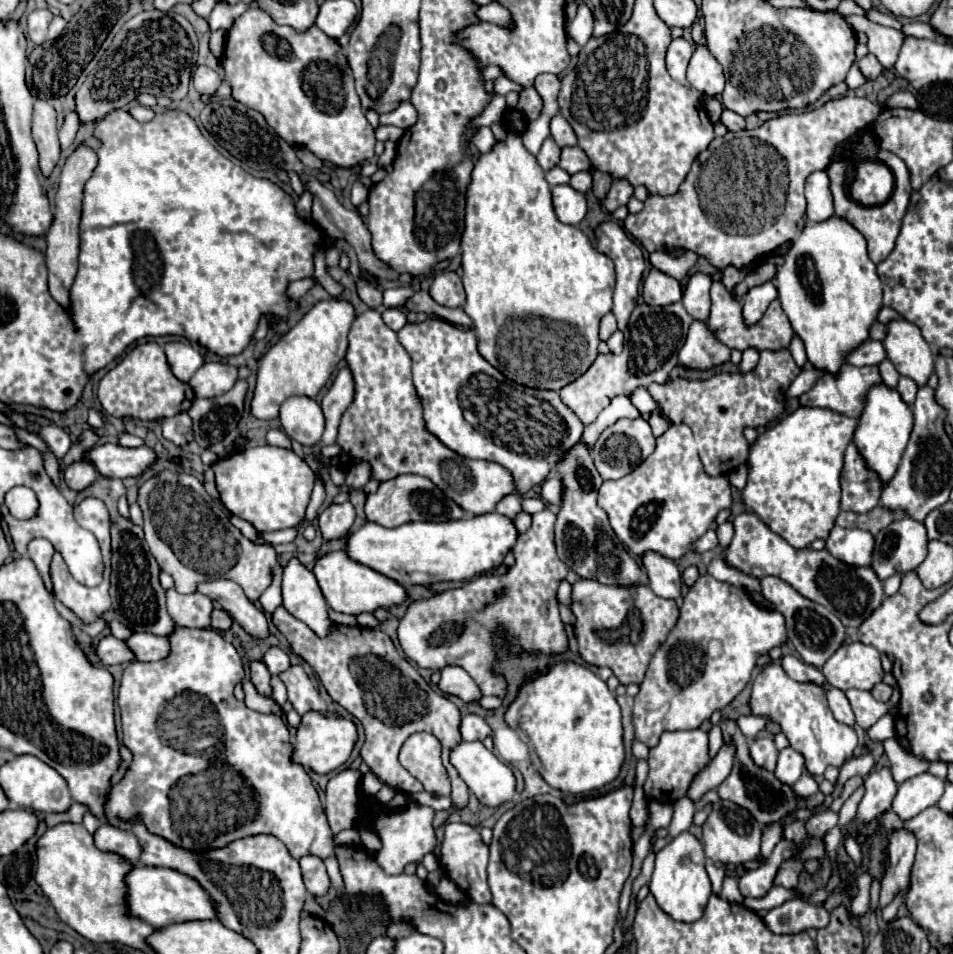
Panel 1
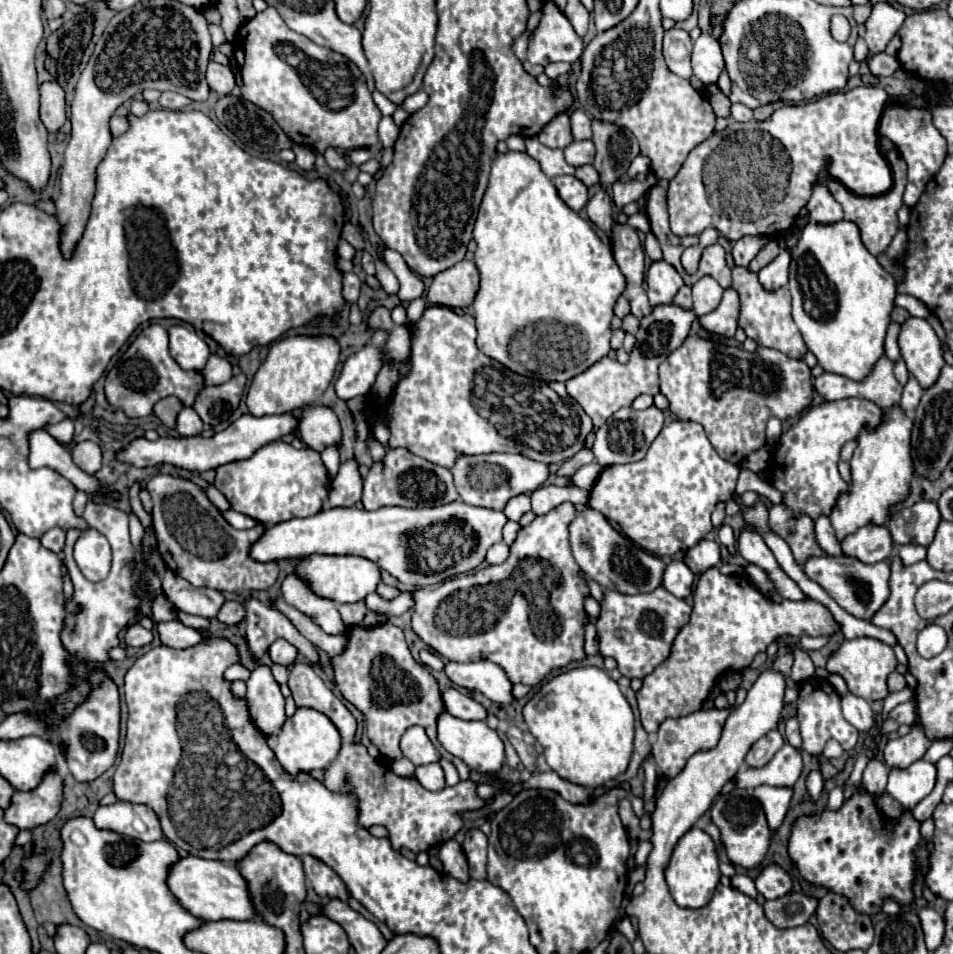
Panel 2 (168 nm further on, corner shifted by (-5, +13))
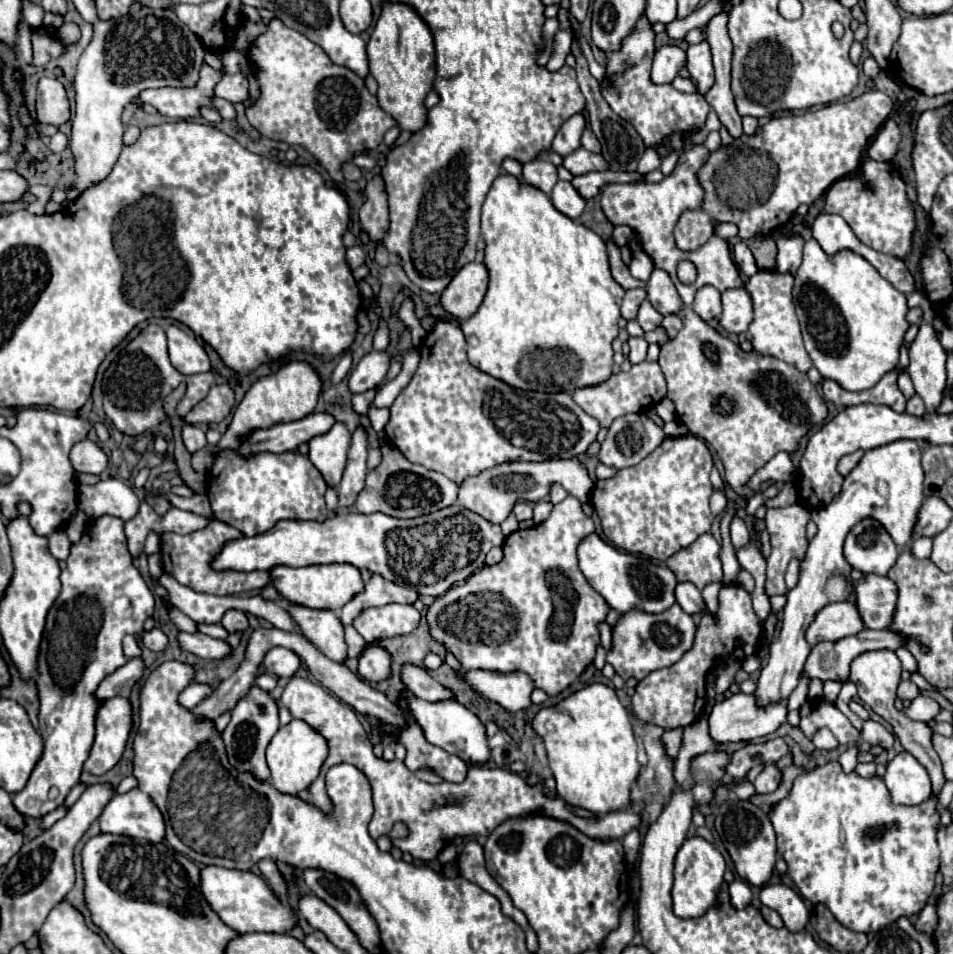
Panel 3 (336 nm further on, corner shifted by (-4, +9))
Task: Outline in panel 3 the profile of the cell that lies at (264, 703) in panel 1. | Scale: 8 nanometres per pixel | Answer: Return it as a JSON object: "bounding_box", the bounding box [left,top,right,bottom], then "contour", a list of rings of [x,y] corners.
{"bounding_box":[178,683,212,709],"contour":[[[192,683],[192,685],[188,685],[188,687],[178,695],[178,705],[180,705],[180,707],[186,707],[186,709],[192,709],[194,705],[198,705],[198,703],[200,703],[204,697],[208,697],[210,693],[212,693],[212,687]]]}

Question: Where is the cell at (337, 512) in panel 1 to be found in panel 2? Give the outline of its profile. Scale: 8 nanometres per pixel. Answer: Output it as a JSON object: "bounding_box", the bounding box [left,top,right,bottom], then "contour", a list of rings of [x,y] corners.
{"bounding_box":[329,461,361,507],"contour":[[[345,461],[329,485],[329,507],[353,507],[361,501],[361,477],[355,461]]]}

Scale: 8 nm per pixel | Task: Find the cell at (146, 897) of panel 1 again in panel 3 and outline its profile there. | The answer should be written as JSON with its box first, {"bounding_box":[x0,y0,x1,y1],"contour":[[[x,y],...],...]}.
{"bounding_box":[202,867,298,933],"contour":[[[204,867],[202,869],[202,893],[222,921],[238,933],[286,933],[298,925],[296,911],[278,899],[270,885],[252,871]]]}

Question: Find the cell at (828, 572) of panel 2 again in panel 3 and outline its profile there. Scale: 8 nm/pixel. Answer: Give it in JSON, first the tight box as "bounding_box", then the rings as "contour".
{"bounding_box":[854,575,896,629],"contour":[[[866,575],[864,581],[854,585],[854,591],[864,625],[868,629],[888,629],[892,625],[892,613],[896,611],[896,583],[888,577]]]}

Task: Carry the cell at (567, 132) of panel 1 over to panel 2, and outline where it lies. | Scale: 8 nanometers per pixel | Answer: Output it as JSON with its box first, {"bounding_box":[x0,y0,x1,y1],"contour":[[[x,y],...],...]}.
{"bounding_box":[569,109,591,139],"contour":[[[573,109],[569,117],[573,139],[591,139],[591,119],[581,109]]]}

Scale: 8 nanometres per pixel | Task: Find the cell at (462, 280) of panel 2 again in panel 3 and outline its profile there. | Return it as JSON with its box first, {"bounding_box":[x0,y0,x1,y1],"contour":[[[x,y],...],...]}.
{"bounding_box":[442,263,488,319],"contour":[[[484,263],[464,265],[442,293],[442,307],[456,319],[470,319],[488,289],[488,269]]]}

